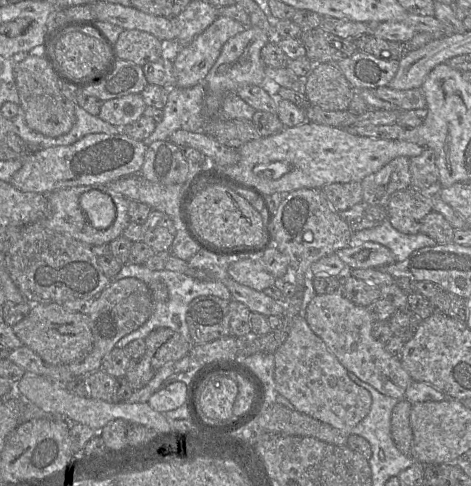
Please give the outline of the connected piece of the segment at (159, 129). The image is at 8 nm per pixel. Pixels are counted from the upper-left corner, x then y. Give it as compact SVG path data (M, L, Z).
M199 83L193 87L168 89L168 97L163 107L163 119L143 142L148 147L155 141L169 141L176 130L203 132L203 101L205 87Z

